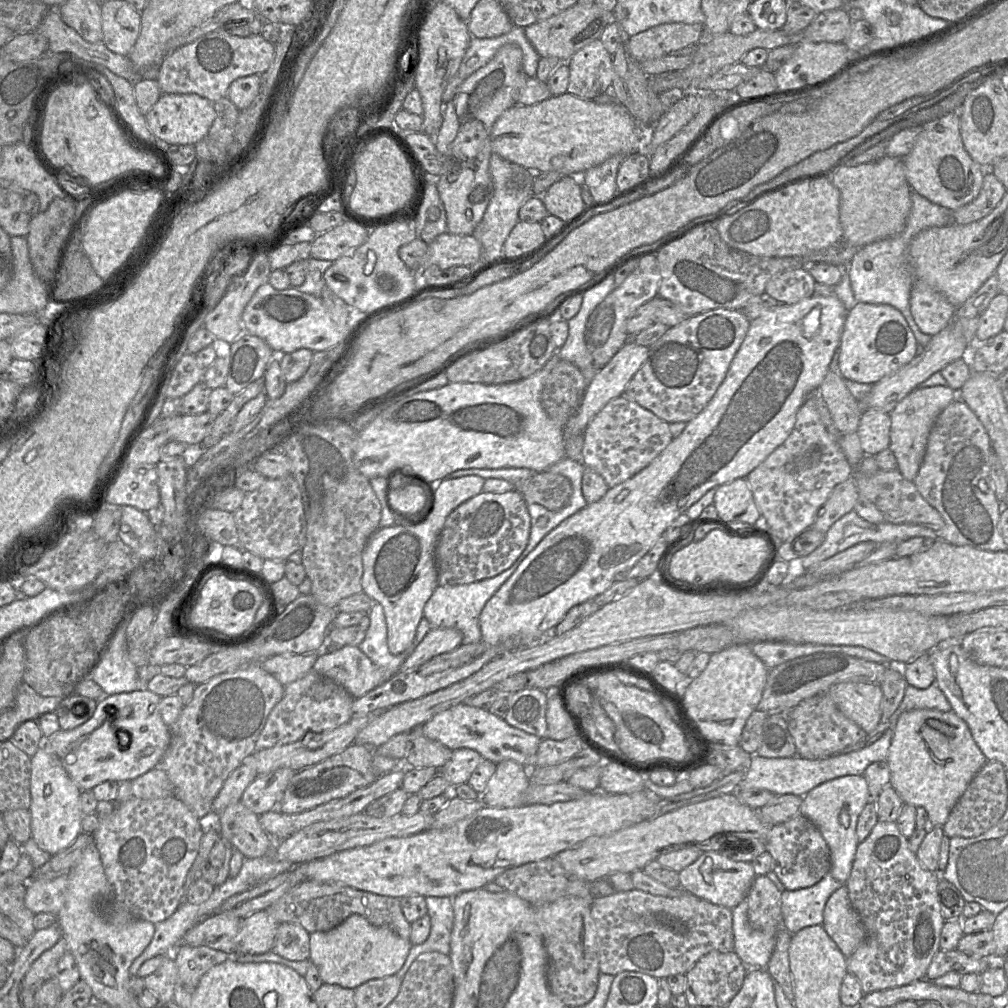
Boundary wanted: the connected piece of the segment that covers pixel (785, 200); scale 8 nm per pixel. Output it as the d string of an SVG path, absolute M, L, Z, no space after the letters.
M820 177L790 184L778 192L766 195L754 204L718 222L715 227L722 240L737 250L764 257L805 256L842 239L839 220L840 192L830 177Z

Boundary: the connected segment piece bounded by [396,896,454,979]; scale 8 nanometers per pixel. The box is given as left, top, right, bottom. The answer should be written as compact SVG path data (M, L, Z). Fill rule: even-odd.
M425 897L428 915L431 919L431 931L429 937L421 944L412 944L409 955L396 973L404 978L412 963L423 953L437 951L450 956L451 933L454 924L454 897Z

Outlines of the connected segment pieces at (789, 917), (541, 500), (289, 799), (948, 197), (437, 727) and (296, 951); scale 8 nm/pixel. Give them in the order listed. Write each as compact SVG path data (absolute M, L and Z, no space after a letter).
M829 871L813 886L782 891L781 910L786 929L793 935L803 928L822 925L827 900L843 885Z
M542 471L523 484L521 494L527 504L537 503L549 511L559 511L570 501L572 484L561 474Z
M353 743L341 752L297 771L288 783L277 809L285 814L300 813L372 784L378 778L372 769L373 749Z
M959 112L948 113L921 126L911 152L902 158L910 188L929 201L954 211L979 194L985 169L966 152L960 134Z
M461 703L442 711L418 727L422 735L437 741L452 751L468 748L477 751L484 759L498 764L513 760L529 771L535 767L535 757L542 739L512 727L503 719L483 710Z
M281 923L278 925L272 951L279 956L302 961L310 957L310 933L297 923Z

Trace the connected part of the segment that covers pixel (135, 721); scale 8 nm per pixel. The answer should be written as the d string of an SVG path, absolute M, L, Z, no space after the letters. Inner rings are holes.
M136 690L104 695L97 703L93 716L73 730L59 730L44 739L44 749L56 755L70 779L81 791L91 791L105 781L132 781L155 768L170 745L171 733L160 714L161 697L150 690Z

